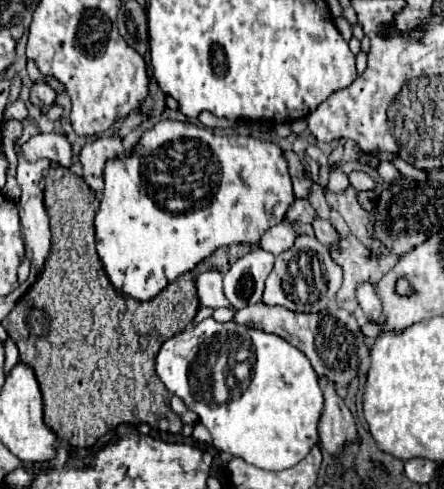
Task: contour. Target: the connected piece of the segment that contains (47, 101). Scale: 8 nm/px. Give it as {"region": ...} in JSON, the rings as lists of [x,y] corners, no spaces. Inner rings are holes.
{"region":[[[33,83],[31,91],[29,91],[29,101],[41,109],[47,109],[53,105],[55,101],[55,91],[45,85],[45,83]]]}

